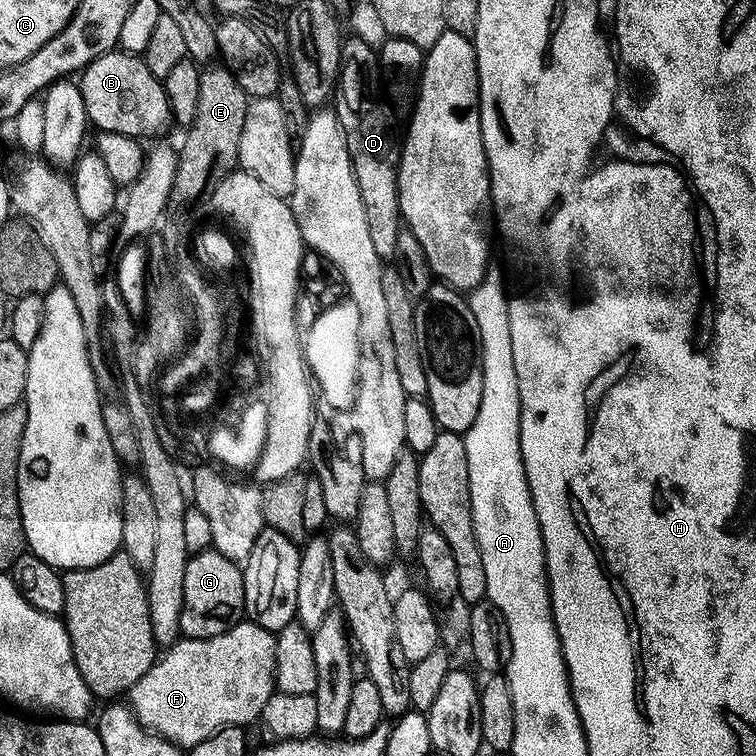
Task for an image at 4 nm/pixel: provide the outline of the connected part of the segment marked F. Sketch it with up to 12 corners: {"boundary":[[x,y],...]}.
{"boundary":[[276,637],[177,639],[126,693],[181,750],[261,719]]}

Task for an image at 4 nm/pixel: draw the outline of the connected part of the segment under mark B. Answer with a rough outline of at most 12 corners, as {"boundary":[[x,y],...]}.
{"boundary":[[113,50],[79,73],[93,129],[137,138],[173,123],[143,55]]}

